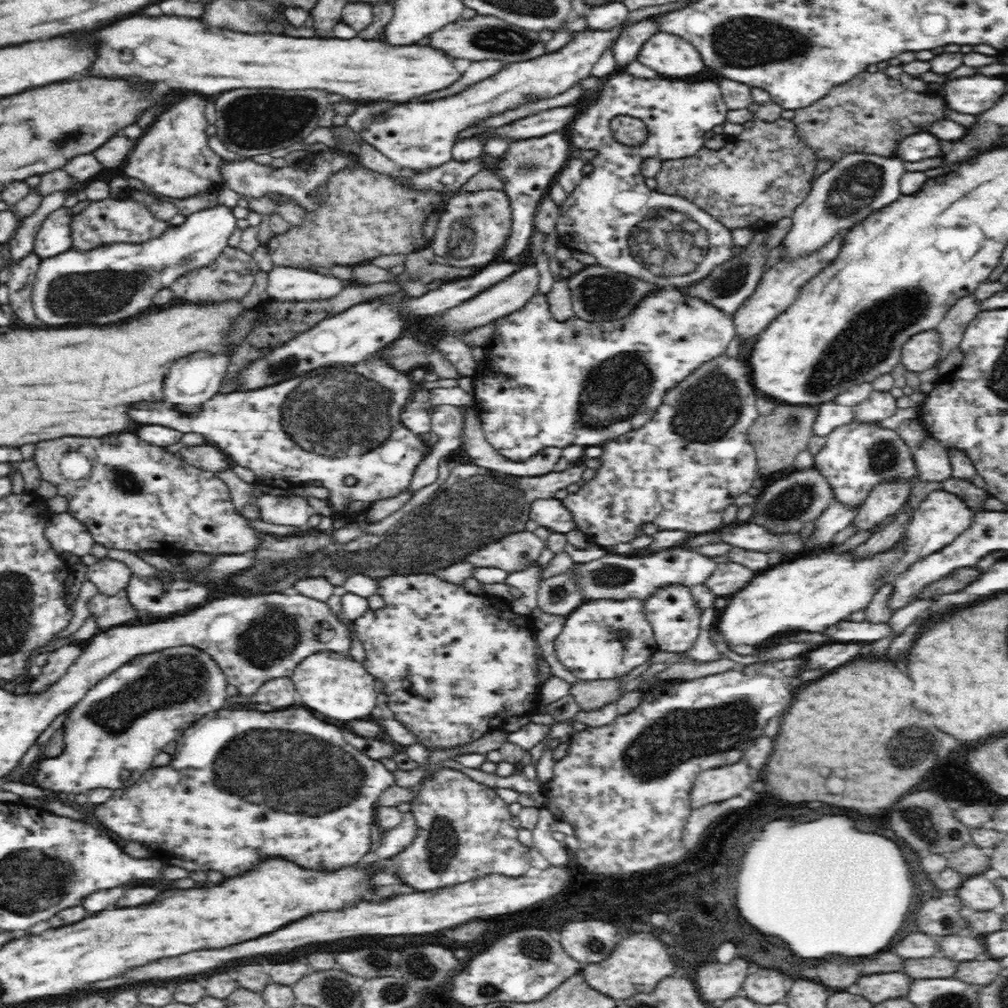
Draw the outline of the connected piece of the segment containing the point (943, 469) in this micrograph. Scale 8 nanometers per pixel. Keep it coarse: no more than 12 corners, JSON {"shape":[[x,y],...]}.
{"shape":[[931,437],[915,449],[922,480],[953,478],[949,451]]}

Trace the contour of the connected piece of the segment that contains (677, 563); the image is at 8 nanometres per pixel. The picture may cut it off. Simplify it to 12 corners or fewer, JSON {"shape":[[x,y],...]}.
{"shape":[[683,545],[581,564],[590,599],[648,599],[699,586],[714,556]]}

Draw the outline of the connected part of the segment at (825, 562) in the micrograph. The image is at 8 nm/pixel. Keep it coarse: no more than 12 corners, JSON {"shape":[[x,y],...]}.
{"shape":[[894,549],[814,552],[728,600],[712,640],[768,646],[866,607]]}

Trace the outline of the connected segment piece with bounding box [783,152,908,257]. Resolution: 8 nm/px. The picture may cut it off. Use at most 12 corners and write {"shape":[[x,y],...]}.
{"shape":[[841,156],[796,208],[783,255],[817,249],[902,196],[906,162]]}

